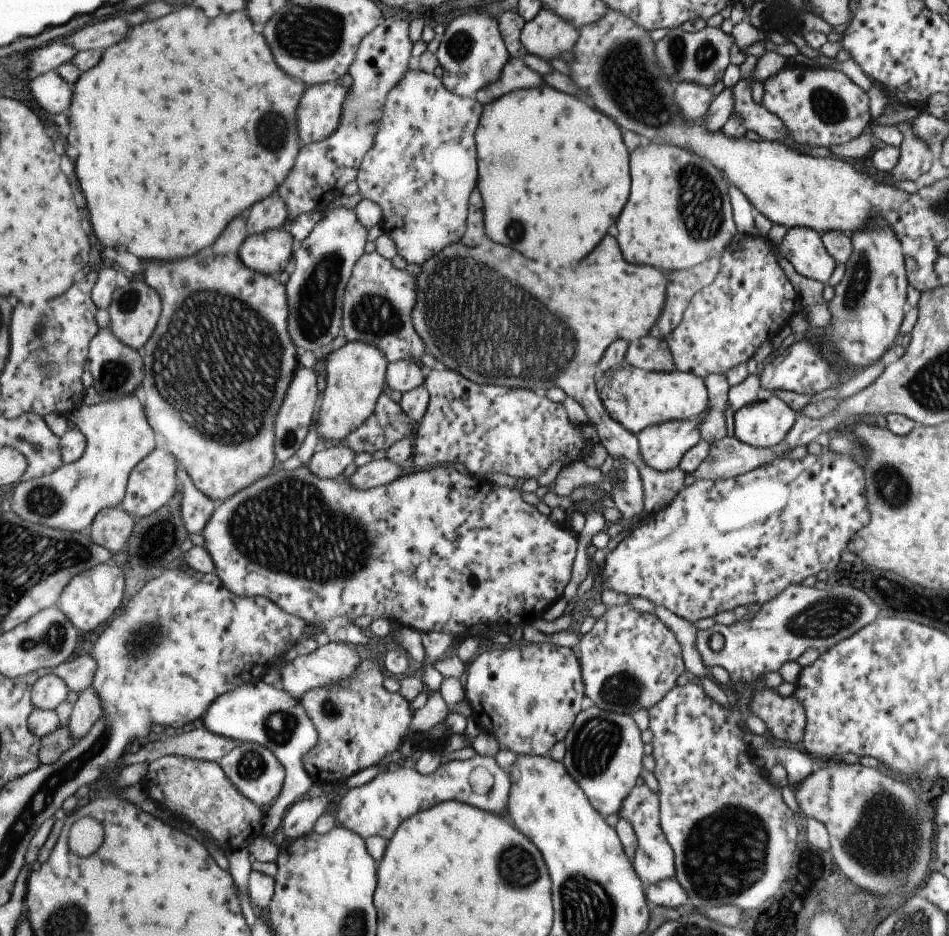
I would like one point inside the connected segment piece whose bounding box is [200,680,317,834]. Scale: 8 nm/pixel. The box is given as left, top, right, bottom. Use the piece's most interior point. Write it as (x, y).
(259, 713)

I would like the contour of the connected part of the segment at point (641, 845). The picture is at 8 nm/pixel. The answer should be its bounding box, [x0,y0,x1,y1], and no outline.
[618,784,675,886]

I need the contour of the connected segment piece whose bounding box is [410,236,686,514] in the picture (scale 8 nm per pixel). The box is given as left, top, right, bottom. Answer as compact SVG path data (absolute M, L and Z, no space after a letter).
M603 236L583 260L557 270L535 264L533 260L519 256L519 252L491 240L483 240L472 247L453 241L419 266L419 273L414 276L416 299L410 321L423 341L425 353L439 360L445 369L457 371L478 385L529 389L539 396L544 396L549 387L559 387L565 396L581 405L589 424L595 427L598 443L609 456L613 460L625 458L636 466L642 484L644 510L648 514L656 513L672 501L684 487L686 474L679 467L656 471L643 462L635 435L604 414L593 380L595 366L607 344L615 338L628 343L648 334L664 301L666 282L663 272L649 265L627 264L611 236Z

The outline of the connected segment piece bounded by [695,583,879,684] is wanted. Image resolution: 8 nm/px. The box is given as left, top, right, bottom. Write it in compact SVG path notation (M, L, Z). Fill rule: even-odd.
M792 584L777 596L764 602L759 611L737 620L730 626L715 623L708 629L697 631L695 648L702 663L708 666L721 666L731 678L731 684L738 681L752 682L765 672L773 672L785 661L796 661L806 648L825 652L837 642L850 637L865 625L872 623L879 608L862 589L832 584L829 590ZM711 634L723 638L720 650L713 651L707 645Z

